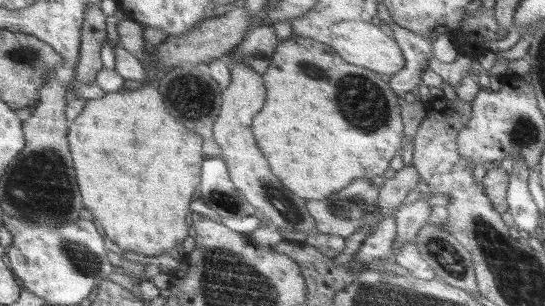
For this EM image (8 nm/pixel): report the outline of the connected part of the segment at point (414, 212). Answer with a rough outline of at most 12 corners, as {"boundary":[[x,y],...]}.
{"boundary":[[405,202],[395,212],[399,247],[416,239],[433,205]]}

